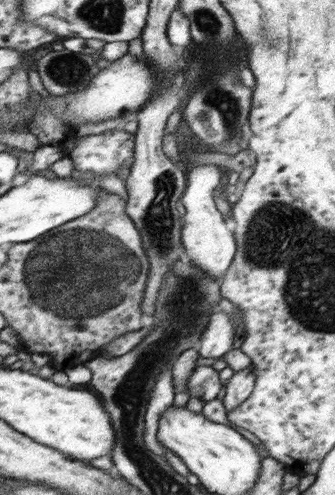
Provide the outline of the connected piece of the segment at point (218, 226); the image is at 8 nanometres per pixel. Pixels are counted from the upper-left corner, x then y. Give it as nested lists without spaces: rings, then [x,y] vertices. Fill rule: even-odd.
[[[197,164],[189,169],[188,181],[185,184],[181,205],[185,209],[182,216],[181,241],[185,246],[185,255],[189,261],[204,271],[211,279],[220,279],[229,267],[236,252],[235,235],[225,227],[221,213],[213,202],[213,188],[223,183],[224,173],[213,164]]]

